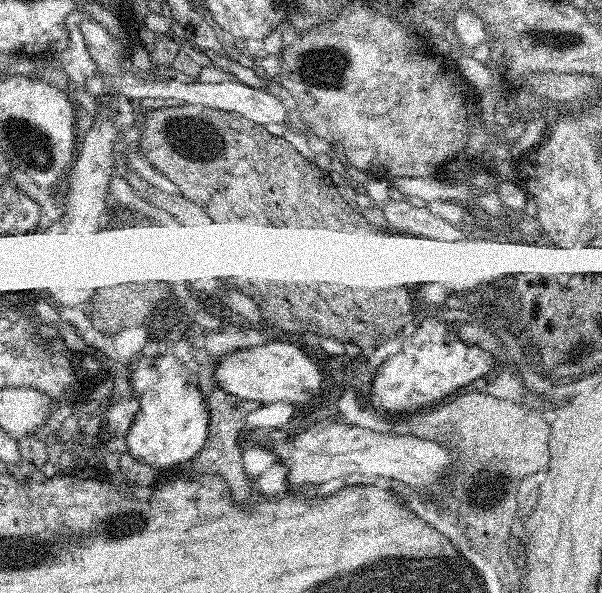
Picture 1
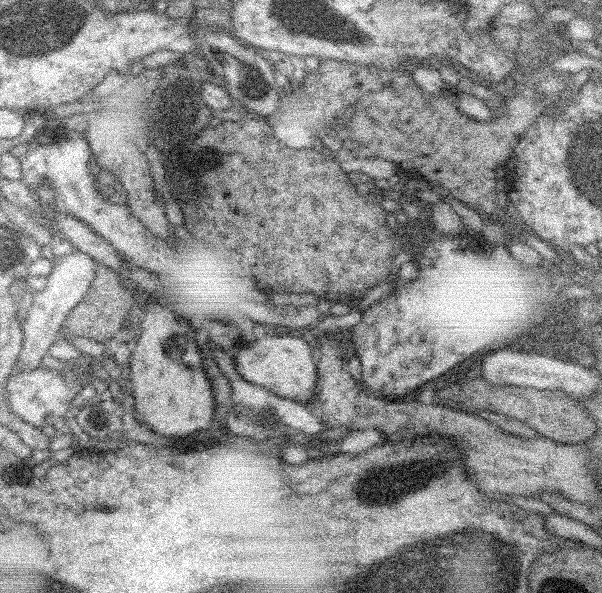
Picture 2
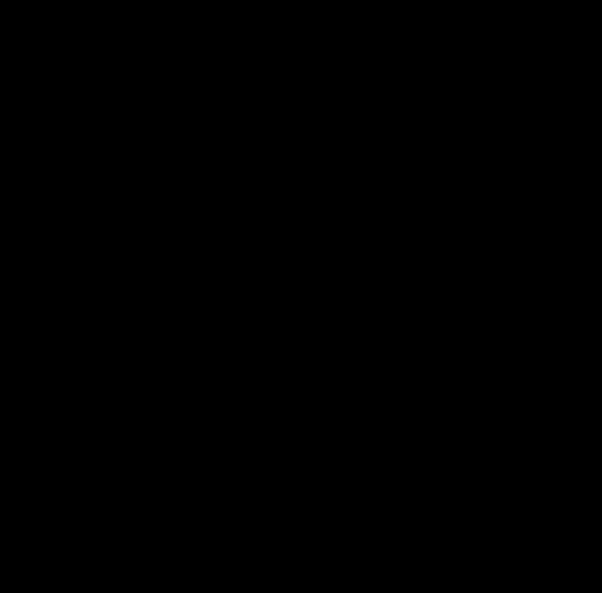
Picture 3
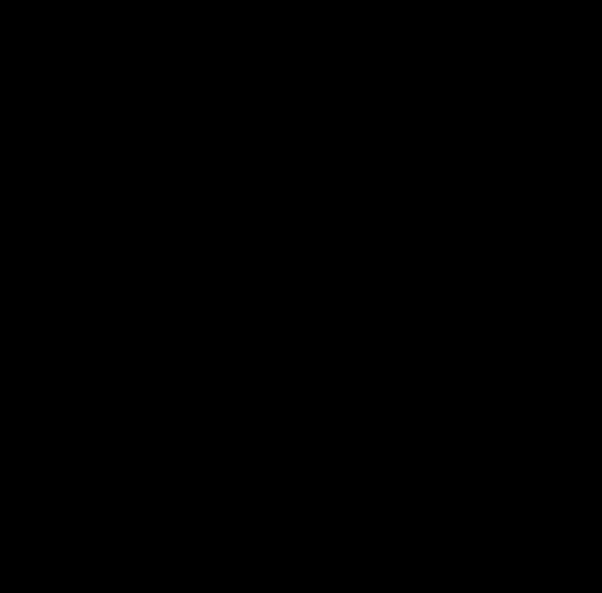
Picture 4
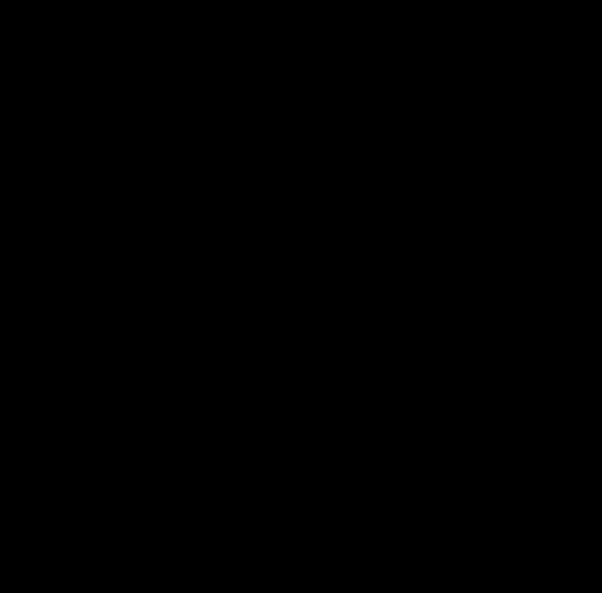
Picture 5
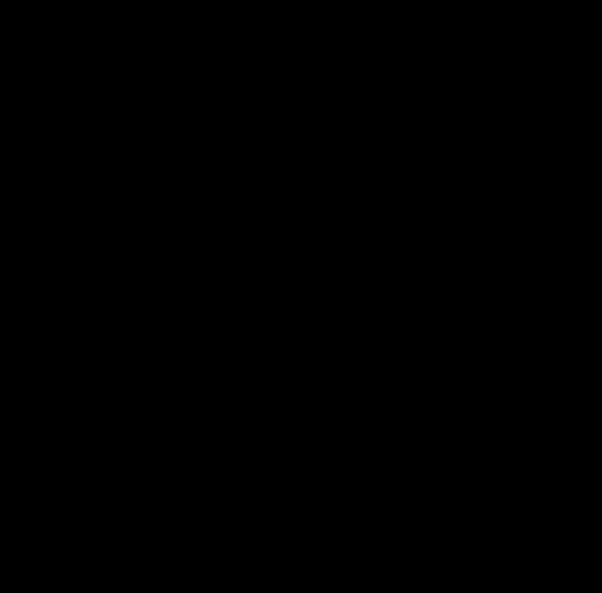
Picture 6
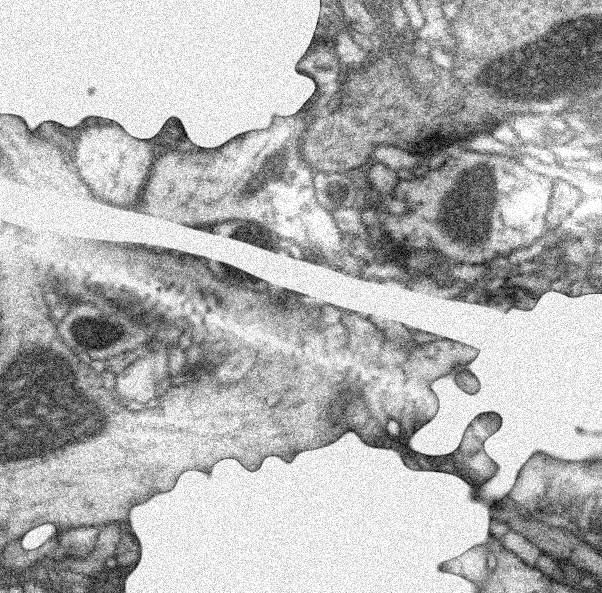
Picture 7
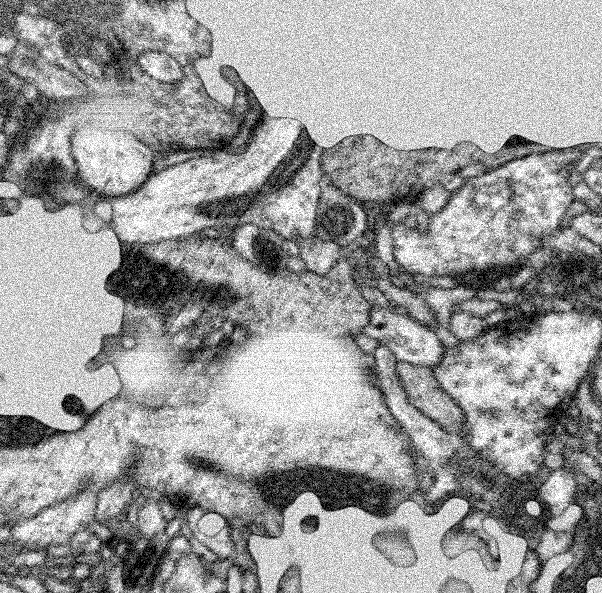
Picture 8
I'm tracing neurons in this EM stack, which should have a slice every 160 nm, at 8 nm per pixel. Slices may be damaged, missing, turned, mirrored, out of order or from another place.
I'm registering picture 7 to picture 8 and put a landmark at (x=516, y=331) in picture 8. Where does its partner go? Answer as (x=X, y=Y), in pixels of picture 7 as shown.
(x=507, y=299)

